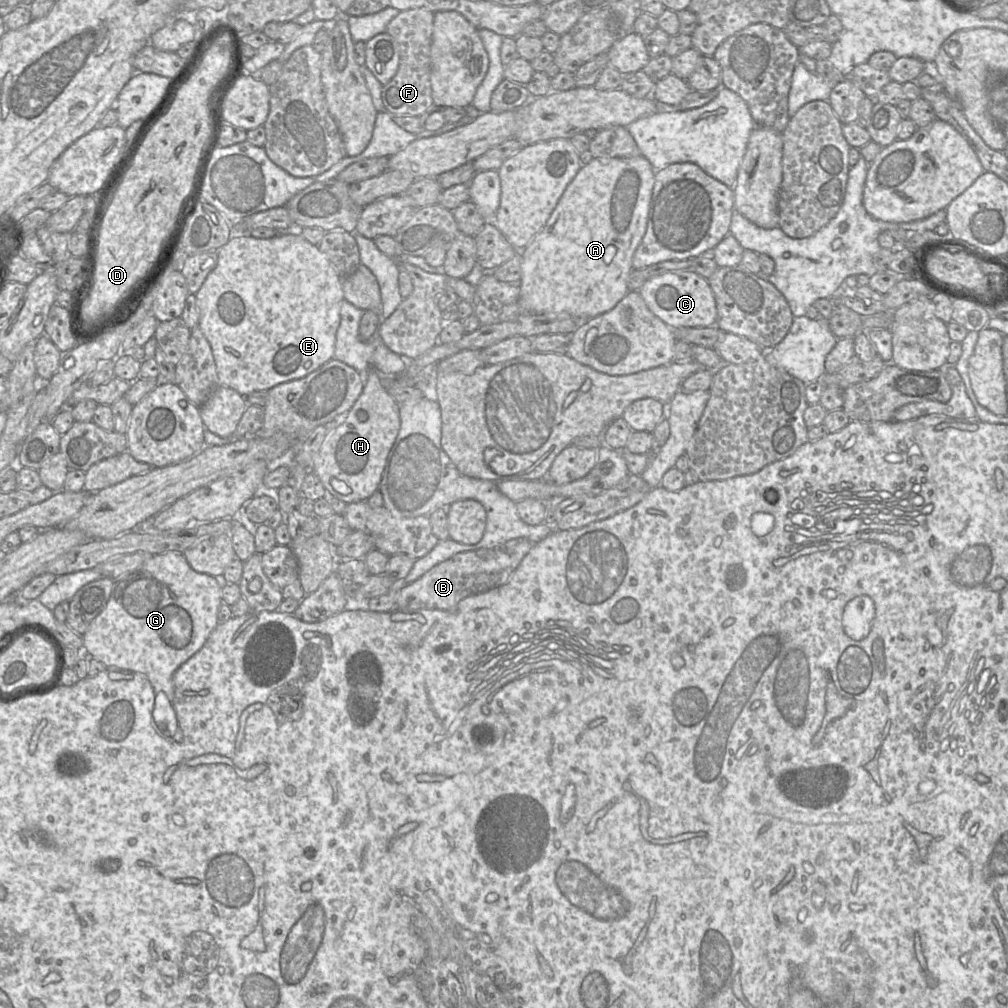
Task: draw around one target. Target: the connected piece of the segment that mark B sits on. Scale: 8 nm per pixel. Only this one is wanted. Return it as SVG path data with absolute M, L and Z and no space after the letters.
M516 538L493 548L455 554L431 568L418 580L402 587L398 592L395 608L398 611L452 611L466 597L488 591L506 582L535 544L537 543L526 538Z

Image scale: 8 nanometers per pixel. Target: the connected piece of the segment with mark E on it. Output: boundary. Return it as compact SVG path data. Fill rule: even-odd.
M287 229L268 239L254 238L249 234L234 234L217 251L217 255L216 267L208 274L195 297L199 311L198 327L211 346L220 386L231 388L247 397L253 392L269 391L280 383L303 378L334 358L336 333L340 325L341 304L344 300L343 278L319 247L301 235L301 229Z

